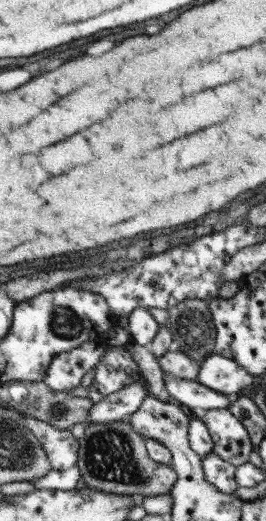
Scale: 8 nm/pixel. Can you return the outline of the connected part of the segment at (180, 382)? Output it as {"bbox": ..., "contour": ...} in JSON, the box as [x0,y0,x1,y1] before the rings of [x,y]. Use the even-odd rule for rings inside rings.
{"bbox":[163,372,230,412],"contour":[[[164,372],[163,379],[168,396],[175,398],[194,412],[229,407],[230,397],[205,388],[196,379],[175,379]]]}

